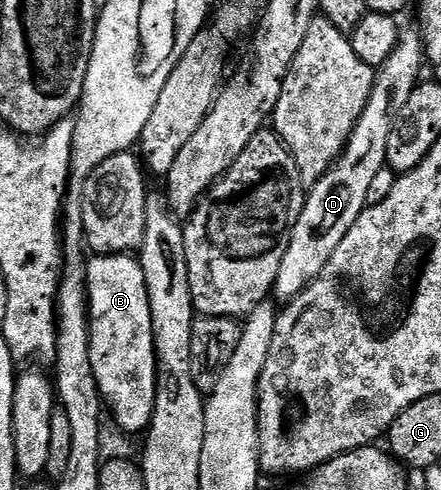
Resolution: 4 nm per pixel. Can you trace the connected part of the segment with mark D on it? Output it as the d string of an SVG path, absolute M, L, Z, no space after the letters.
M402 30L394 51L376 72L371 97L351 137L345 143L345 152L318 183L308 188L299 221L295 221L295 229L291 233L291 245L287 245L283 265L279 265L279 277L273 286L273 295L276 298L290 301L303 293L305 286L315 281L327 261L331 261L331 253L339 249L339 241L347 237L347 229L355 225L355 221L365 210L370 182L380 170L387 167L387 137L391 137L395 117L399 109L407 105L407 97L411 97L411 93L417 88L422 78L421 63L423 67L425 62L422 36L418 32L416 35L413 31Z

